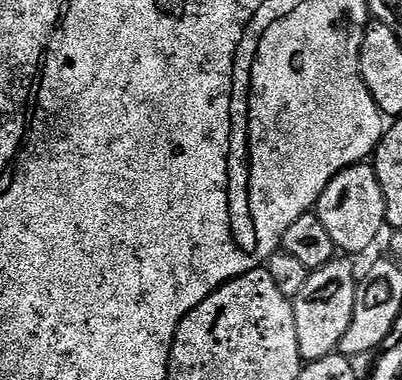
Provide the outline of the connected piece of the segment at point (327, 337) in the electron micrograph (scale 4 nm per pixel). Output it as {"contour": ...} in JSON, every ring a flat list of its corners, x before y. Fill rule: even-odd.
{"contour":[[339,257,321,269,314,270,314,278,327,279,313,291,294,298,296,311,296,333,299,335,300,355,304,362,318,361,332,356,339,348,340,341,349,330,353,311,359,298,359,286,355,277,355,267,345,257]]}

